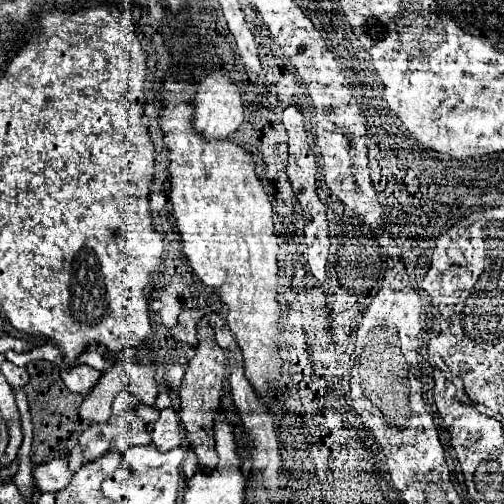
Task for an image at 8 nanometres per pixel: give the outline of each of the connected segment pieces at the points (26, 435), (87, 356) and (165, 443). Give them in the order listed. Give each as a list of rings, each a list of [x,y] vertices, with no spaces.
[[[23,391],[14,392],[14,397],[21,414],[21,425],[23,433],[22,445],[17,455],[17,459],[19,459],[19,469],[14,476],[14,480],[21,495],[23,495],[27,501],[31,501],[31,491],[33,490],[33,480],[31,475],[33,464],[30,458],[33,441],[32,416],[29,412],[27,397],[25,393]]]
[[[83,352],[75,362],[71,363],[71,366],[78,364],[86,364],[100,371],[106,371],[113,366],[113,363],[106,360],[98,353]]]
[[[167,407],[161,411],[159,419],[147,425],[157,451],[171,451],[183,443],[183,427],[177,409]]]

